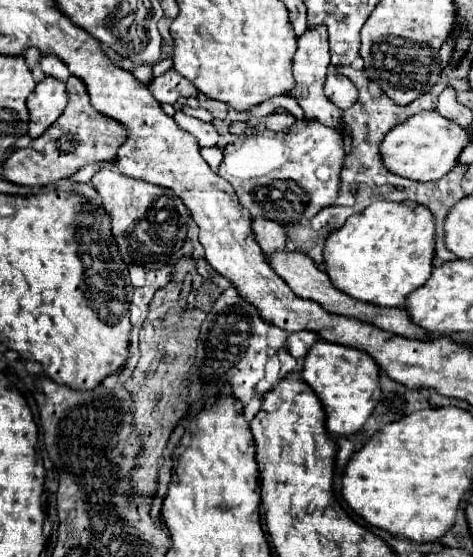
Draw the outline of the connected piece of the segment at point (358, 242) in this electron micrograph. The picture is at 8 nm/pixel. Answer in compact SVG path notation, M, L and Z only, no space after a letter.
M377 200L361 214L351 216L341 228L329 234L325 242L325 268L335 286L355 300L375 306L403 306L413 290L423 286L433 270L435 256L435 216L423 204Z

